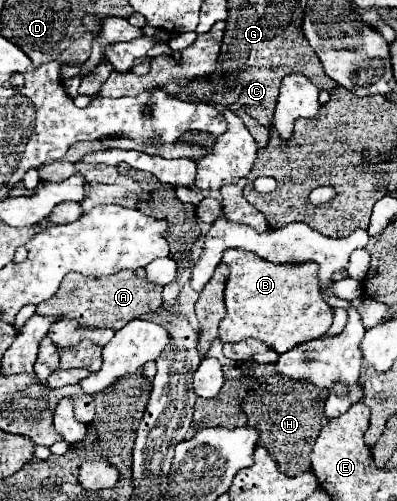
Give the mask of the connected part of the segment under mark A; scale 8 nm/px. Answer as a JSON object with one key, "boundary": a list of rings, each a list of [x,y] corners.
{"boundary":[[[143,269],[135,271],[119,271],[117,275],[109,275],[105,279],[89,279],[81,273],[67,273],[61,281],[59,291],[37,305],[37,315],[43,317],[57,317],[57,319],[77,319],[79,327],[111,327],[119,329],[127,321],[137,319],[145,313],[157,311],[161,307],[161,285],[149,283],[145,279]]]}

